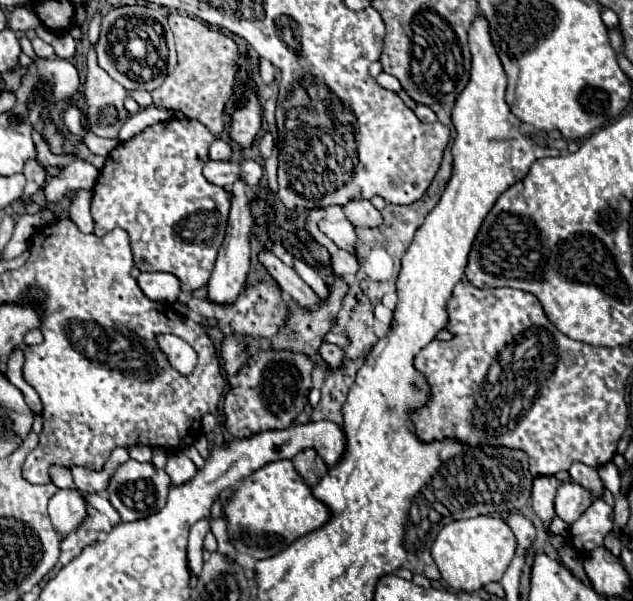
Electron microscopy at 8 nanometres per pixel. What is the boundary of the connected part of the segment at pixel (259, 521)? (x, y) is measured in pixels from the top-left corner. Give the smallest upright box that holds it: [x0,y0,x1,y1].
[223,459,329,559]

